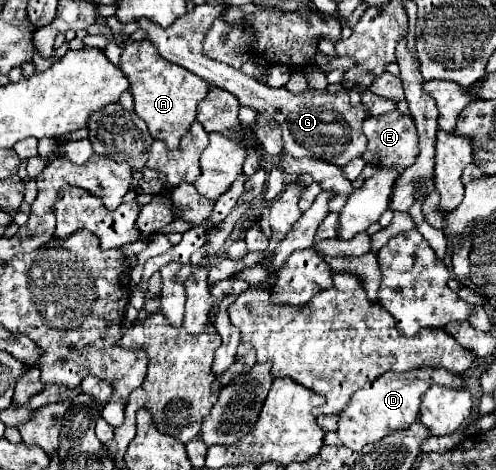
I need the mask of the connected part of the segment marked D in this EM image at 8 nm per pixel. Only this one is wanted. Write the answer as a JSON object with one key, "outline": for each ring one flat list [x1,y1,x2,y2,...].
{"outline":[[415,369,405,373,385,373,373,383,367,383,361,391,355,391,347,407,339,415,337,435,341,443,353,451,361,451,363,445,379,441,397,429,405,429,419,419,419,407,423,393,433,385,461,387,463,379,445,369]]}

